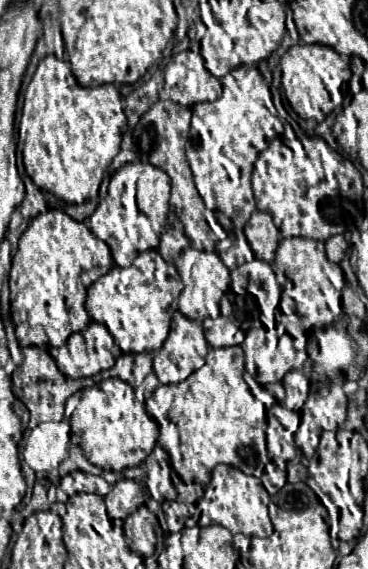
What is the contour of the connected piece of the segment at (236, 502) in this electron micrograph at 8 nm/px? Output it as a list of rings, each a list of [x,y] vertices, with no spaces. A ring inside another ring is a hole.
[[[217,465],[198,503],[199,508],[202,508],[198,524],[200,527],[221,525],[229,529],[231,533],[243,533],[247,537],[255,537],[255,535],[269,537],[273,533],[273,525],[271,525],[268,512],[270,502],[270,495],[261,485],[261,479],[246,475],[243,471],[229,465]]]

